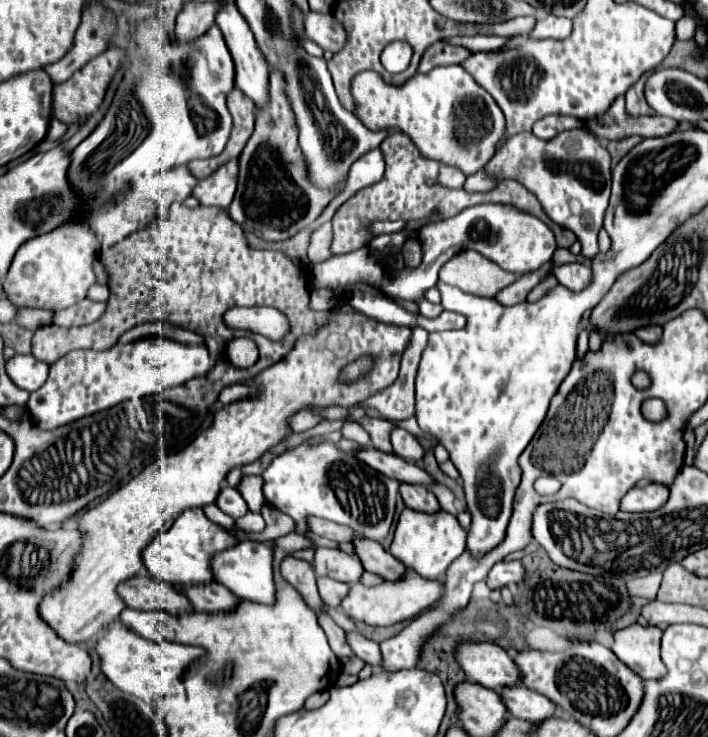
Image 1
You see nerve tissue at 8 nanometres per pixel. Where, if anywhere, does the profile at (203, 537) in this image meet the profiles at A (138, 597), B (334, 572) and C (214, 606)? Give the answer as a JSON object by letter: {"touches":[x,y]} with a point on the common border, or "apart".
{"A":{"touches":[159,579]},"B":"apart","C":{"touches":[195,584]}}

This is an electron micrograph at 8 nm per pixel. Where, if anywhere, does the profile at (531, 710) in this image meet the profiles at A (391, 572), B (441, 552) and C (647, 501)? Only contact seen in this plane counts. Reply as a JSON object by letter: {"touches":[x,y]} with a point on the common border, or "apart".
{"A":"apart","B":"apart","C":"apart"}

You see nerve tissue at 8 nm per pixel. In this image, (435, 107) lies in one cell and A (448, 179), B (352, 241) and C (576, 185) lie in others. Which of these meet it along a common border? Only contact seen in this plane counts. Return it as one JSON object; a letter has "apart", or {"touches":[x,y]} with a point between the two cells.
{"A":{"touches":[455,168]},"B":{"touches":[414,145]},"C":{"touches":[495,152]}}

